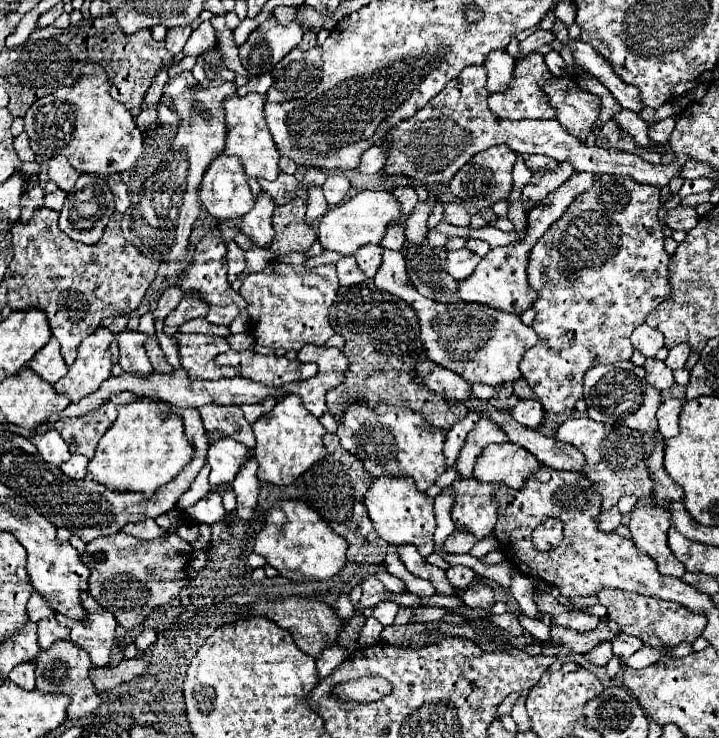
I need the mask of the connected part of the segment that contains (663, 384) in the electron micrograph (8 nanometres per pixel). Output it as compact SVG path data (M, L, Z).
M656 357L652 359L646 359L644 363L644 369L646 369L646 379L652 387L656 387L658 391L670 387L674 383L674 377L672 377L672 369L668 369L668 365Z

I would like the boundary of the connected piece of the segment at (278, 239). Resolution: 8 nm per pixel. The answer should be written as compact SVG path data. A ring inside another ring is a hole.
M294 197L290 203L286 205L278 205L274 209L274 215L272 215L272 225L274 225L274 239L272 239L272 245L266 247L272 255L288 255L288 253L306 253L312 243L316 241L316 231L312 225L308 225L304 221L304 213L306 213L306 203L300 199L300 197Z

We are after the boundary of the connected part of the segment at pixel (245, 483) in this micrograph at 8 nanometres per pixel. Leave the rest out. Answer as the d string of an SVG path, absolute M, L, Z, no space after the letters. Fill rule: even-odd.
M250 455L248 461L240 467L240 473L236 473L236 477L232 481L236 499L238 499L236 513L242 519L250 519L252 517L256 501L258 501L258 477L256 477L256 469L258 469L258 463Z

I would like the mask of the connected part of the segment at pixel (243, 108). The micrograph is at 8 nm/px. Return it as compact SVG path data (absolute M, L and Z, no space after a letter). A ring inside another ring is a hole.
M250 93L246 97L234 95L234 97L228 97L222 101L222 107L226 111L226 129L228 129L224 153L238 155L248 177L262 177L262 179L274 181L280 173L280 169L278 169L280 153L278 153L278 149L272 141L272 135L266 127L264 103L266 103L264 95L258 95L258 93Z

